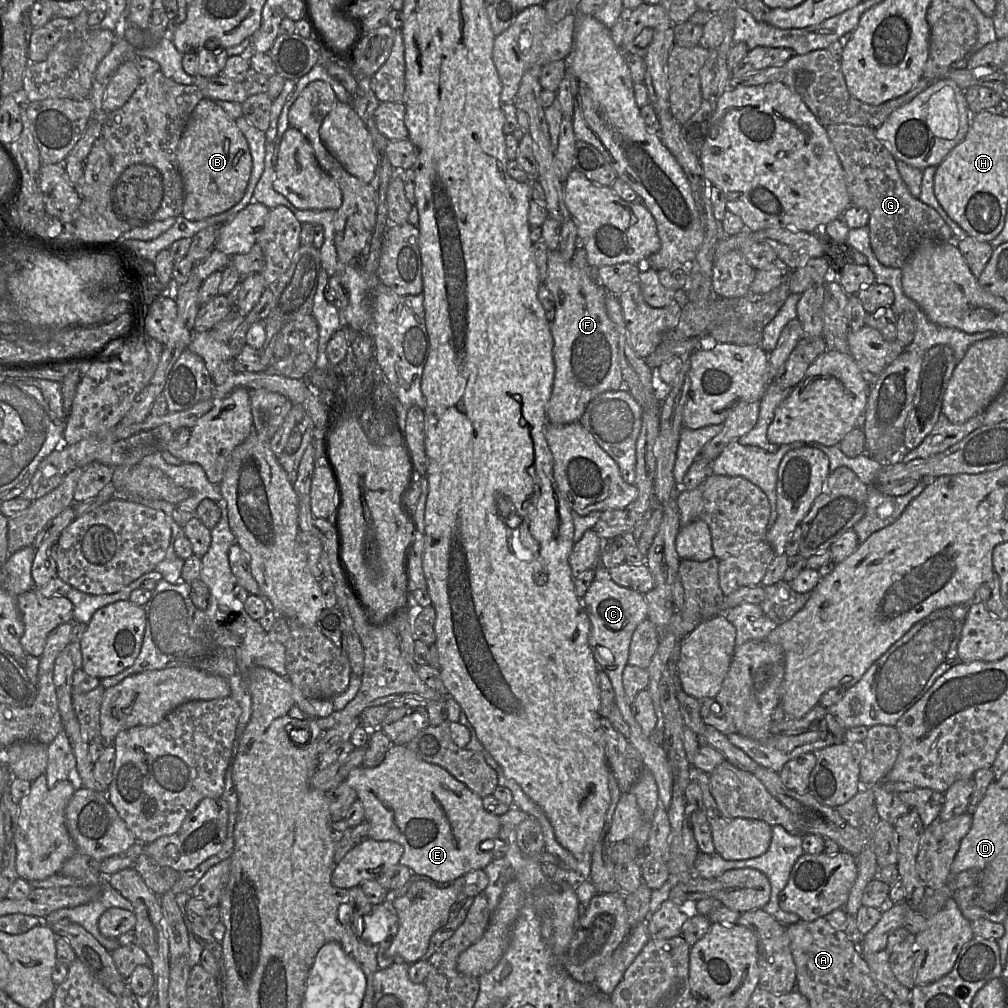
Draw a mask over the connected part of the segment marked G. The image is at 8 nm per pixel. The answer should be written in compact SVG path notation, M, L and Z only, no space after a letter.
M851 124L826 127L828 137L845 173L851 205L865 208L869 213L869 239L878 261L892 268L902 268L923 239L955 242L951 228L931 206L909 192L891 152L874 135L874 129Z

